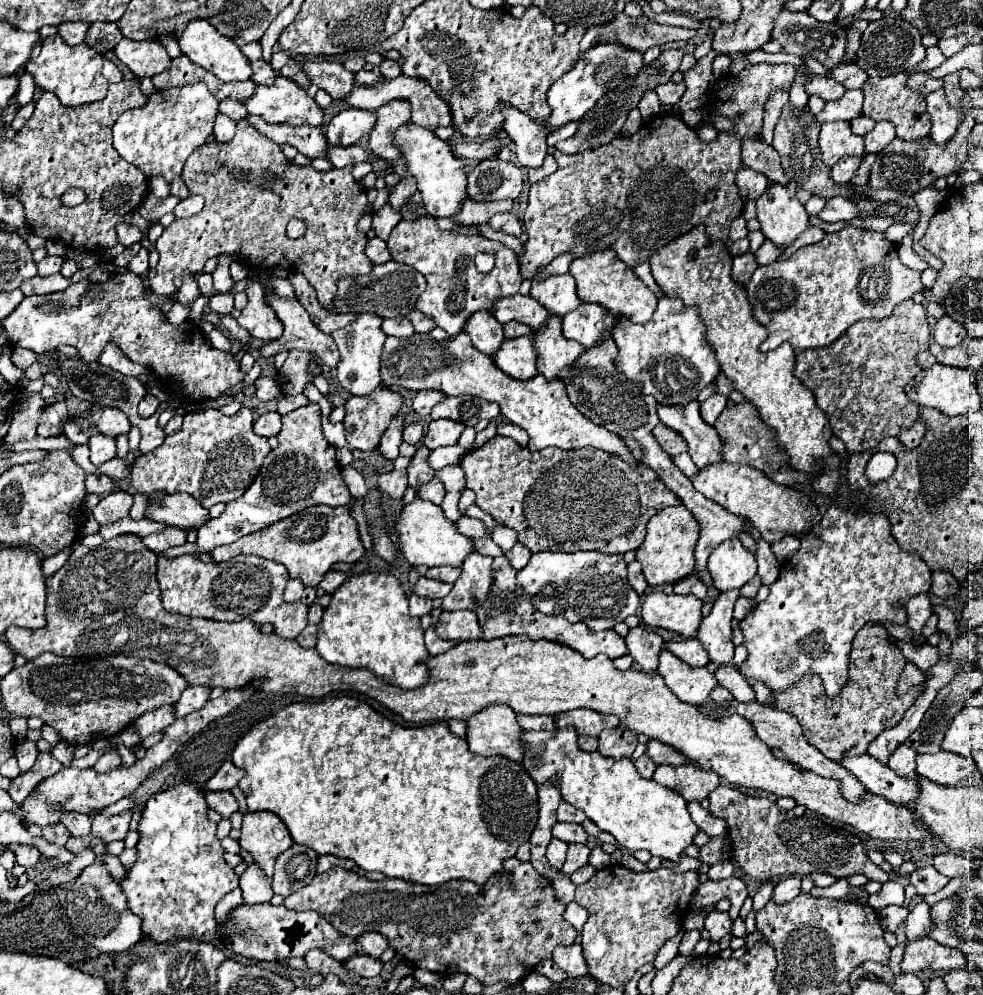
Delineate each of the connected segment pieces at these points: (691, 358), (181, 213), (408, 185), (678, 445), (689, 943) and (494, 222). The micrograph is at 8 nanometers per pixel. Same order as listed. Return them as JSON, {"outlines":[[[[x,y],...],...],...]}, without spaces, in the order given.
{"outlines":[[[[662,297],[658,301],[658,307],[650,321],[646,323],[632,323],[626,315],[614,315],[614,331],[612,337],[618,345],[618,357],[614,359],[614,365],[618,371],[622,371],[630,381],[642,385],[644,395],[656,397],[662,405],[684,405],[688,401],[694,401],[698,393],[712,383],[712,379],[720,373],[720,365],[716,361],[716,355],[712,347],[706,343],[706,327],[698,315],[698,307],[686,307],[680,299]]],[[[190,195],[176,205],[174,213],[176,213],[176,217],[190,217],[190,215],[196,215],[202,207],[204,207],[204,197]]],[[[406,173],[400,183],[390,191],[390,205],[394,209],[400,209],[402,203],[416,191],[416,179],[412,177],[412,173]]],[[[662,423],[654,429],[654,437],[656,437],[656,441],[660,443],[660,447],[662,447],[666,453],[670,453],[670,455],[680,455],[680,453],[688,451],[688,445],[686,445],[684,437],[682,437],[680,433],[672,431],[670,427],[662,425]]],[[[698,929],[686,931],[684,937],[682,937],[682,941],[680,941],[678,953],[680,953],[682,957],[692,957],[692,951],[694,951],[694,947],[696,947],[698,941],[700,941],[700,931],[698,931]]],[[[498,213],[498,215],[494,215],[488,223],[490,223],[494,229],[504,231],[504,233],[514,235],[514,237],[522,237],[522,233],[524,233],[524,225],[522,225],[520,217],[518,217],[518,215],[512,215],[512,213]]]]}

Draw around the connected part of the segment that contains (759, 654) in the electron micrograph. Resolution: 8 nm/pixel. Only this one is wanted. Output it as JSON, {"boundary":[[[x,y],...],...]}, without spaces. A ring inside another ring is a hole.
{"boundary":[[[830,507],[820,521],[818,531],[808,531],[800,537],[800,551],[782,567],[780,577],[770,585],[766,601],[758,603],[752,613],[740,621],[748,661],[742,665],[742,675],[762,679],[772,691],[792,687],[804,673],[818,673],[824,681],[828,697],[840,693],[848,677],[848,655],[852,637],[864,623],[888,619],[896,625],[906,623],[906,611],[896,603],[910,599],[930,589],[932,571],[916,557],[898,547],[890,533],[890,523],[884,515],[852,511],[844,507]]]}

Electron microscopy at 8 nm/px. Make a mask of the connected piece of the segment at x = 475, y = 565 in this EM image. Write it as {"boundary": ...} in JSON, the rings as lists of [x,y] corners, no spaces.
{"boundary":[[[476,551],[468,555],[462,563],[462,575],[454,583],[448,597],[442,601],[444,611],[458,611],[458,609],[476,609],[486,601],[486,593],[492,585],[492,557],[484,557]]]}

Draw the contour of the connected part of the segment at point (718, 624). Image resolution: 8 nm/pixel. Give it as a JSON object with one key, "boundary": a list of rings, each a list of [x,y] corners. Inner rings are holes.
{"boundary":[[[740,589],[724,591],[712,605],[710,615],[702,621],[698,629],[698,639],[706,647],[710,661],[714,665],[732,663],[734,645],[732,645],[732,609],[736,599],[740,597]]]}

